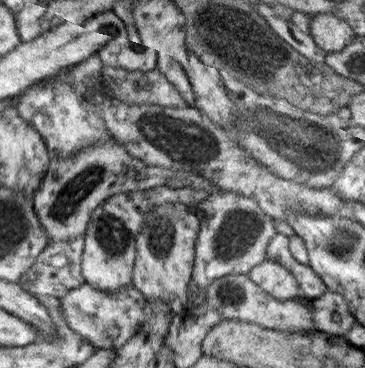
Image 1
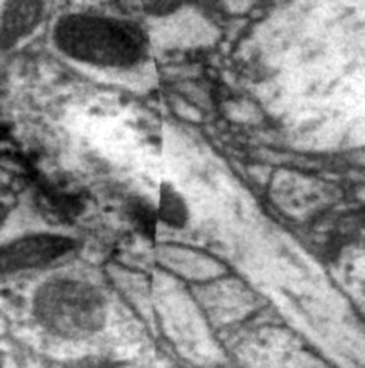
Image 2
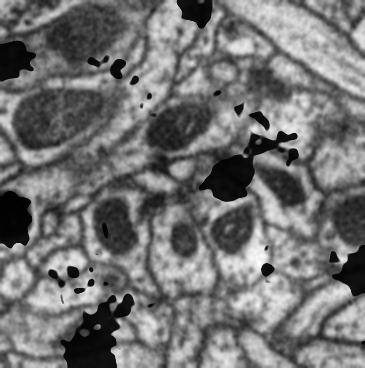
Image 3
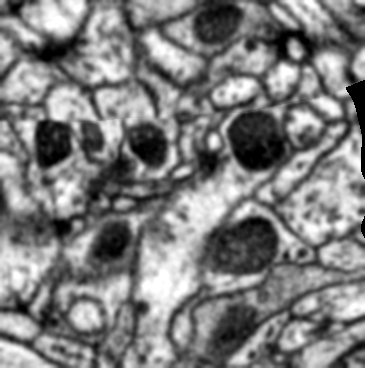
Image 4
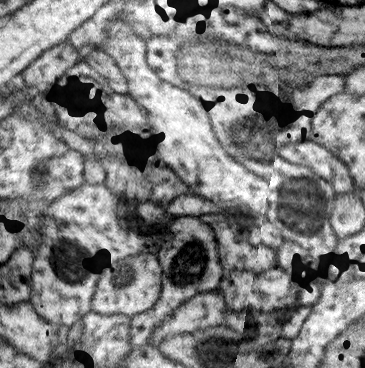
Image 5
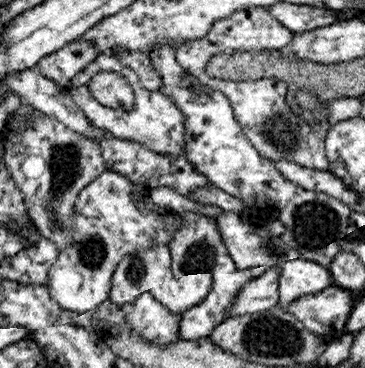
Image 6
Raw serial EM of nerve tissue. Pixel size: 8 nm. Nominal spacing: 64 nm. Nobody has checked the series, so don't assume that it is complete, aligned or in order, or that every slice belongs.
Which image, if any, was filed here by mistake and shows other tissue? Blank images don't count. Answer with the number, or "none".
2

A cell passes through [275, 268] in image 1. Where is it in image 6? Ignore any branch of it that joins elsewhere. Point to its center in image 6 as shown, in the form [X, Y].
[296, 277]

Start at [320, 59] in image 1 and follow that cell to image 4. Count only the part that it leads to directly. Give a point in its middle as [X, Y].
[261, 340]

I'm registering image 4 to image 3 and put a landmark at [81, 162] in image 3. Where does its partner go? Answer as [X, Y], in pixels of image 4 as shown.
[203, 205]

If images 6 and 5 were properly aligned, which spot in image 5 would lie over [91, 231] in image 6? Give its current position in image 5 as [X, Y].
[66, 244]

